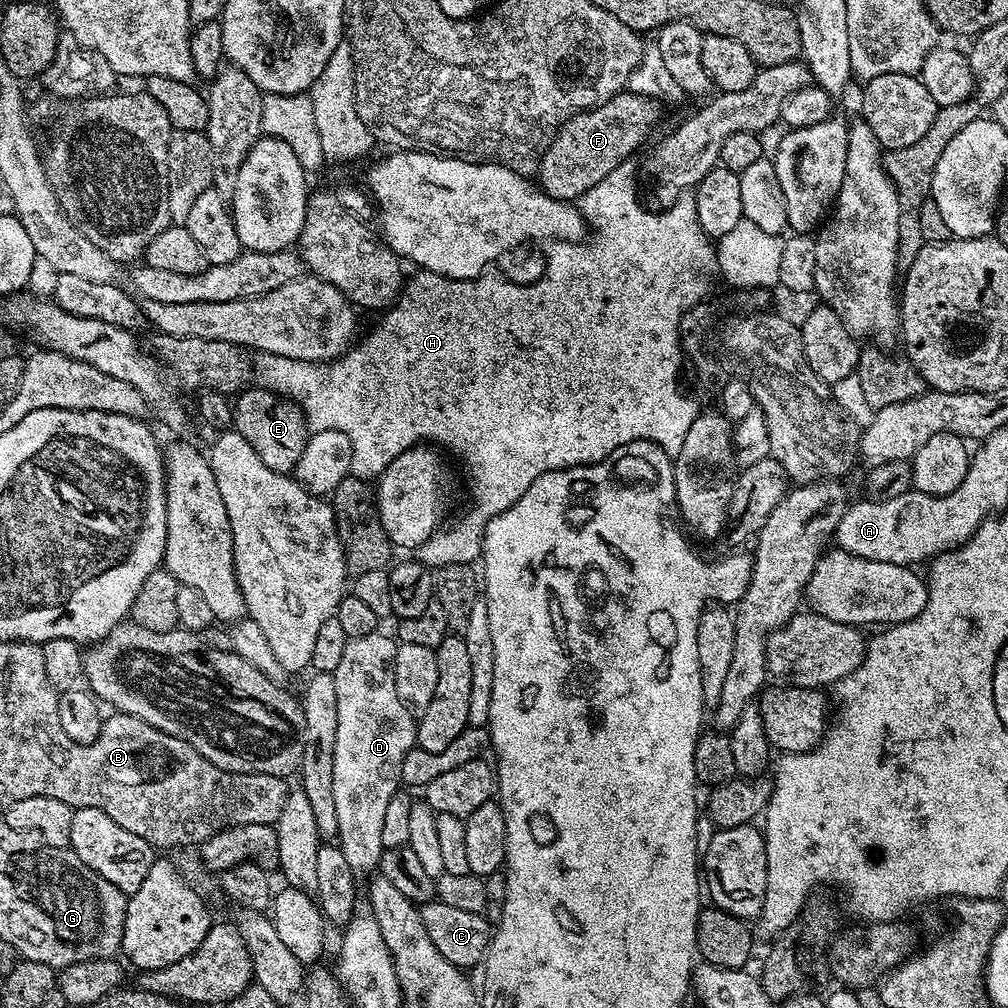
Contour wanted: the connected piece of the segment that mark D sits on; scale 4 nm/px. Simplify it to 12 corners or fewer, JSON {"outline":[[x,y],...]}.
{"outline":[[349,640],[332,774],[338,847],[372,874],[417,747],[394,686],[397,641]]}

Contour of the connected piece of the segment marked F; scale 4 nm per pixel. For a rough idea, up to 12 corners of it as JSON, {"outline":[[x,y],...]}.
{"outline":[[625,90],[572,113],[538,187],[579,201],[651,134],[661,105]]}

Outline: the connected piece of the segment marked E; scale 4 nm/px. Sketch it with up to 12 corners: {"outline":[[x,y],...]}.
{"outline":[[259,386],[231,427],[270,470],[295,469],[310,435],[299,404]]}

